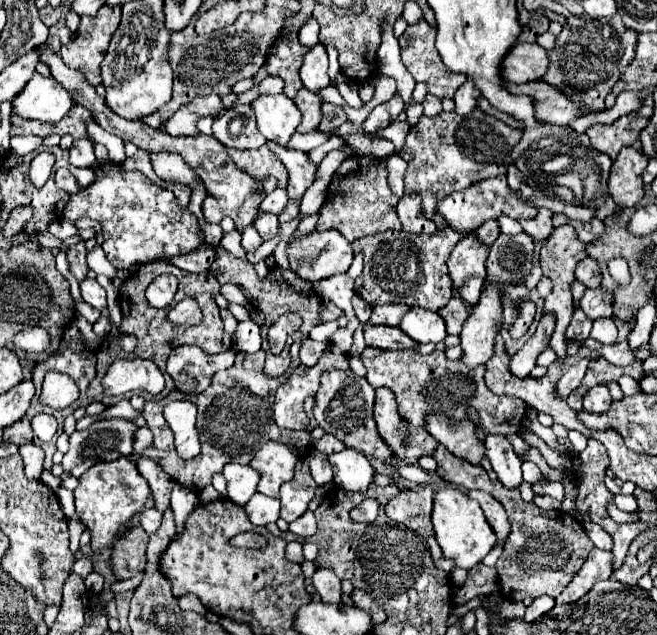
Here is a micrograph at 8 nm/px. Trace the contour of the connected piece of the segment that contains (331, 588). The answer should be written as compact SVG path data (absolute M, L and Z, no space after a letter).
M316 570L312 576L312 586L316 590L316 594L322 598L322 602L330 602L330 604L342 604L342 588L340 588L340 580L338 576L328 570Z

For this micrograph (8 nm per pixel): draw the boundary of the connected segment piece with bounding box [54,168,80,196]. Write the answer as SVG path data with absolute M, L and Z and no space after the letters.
M62 168L62 170L56 170L56 174L54 174L54 180L56 180L56 184L58 184L58 188L62 188L64 192L68 192L70 196L72 194L76 194L76 190L80 190L80 186L78 186L78 182L76 182L76 178L66 170L66 168Z

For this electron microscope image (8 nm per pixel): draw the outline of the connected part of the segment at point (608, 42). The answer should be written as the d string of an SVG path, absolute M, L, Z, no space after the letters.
M618 14L610 18L590 18L582 16L568 16L562 32L556 38L556 46L548 50L550 66L542 76L542 82L556 86L562 90L570 100L578 102L588 112L602 112L606 110L604 98L610 94L612 86L618 82L630 60L634 58L634 46L638 34L626 30Z

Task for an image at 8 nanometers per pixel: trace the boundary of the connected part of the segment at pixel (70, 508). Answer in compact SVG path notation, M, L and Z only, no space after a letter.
M60 486L60 490L56 494L58 494L60 506L62 506L62 512L66 514L66 518L68 520L80 520L78 514L76 514L76 510L74 510L74 494L72 494L72 490Z

